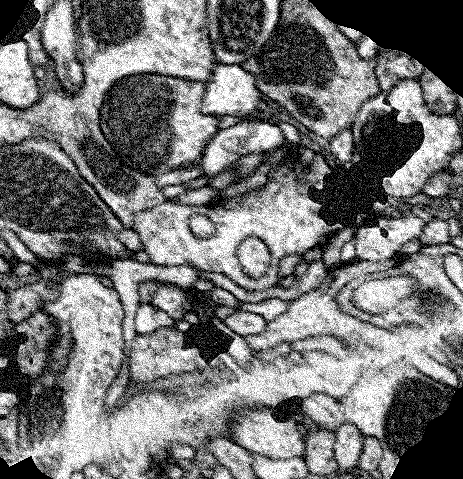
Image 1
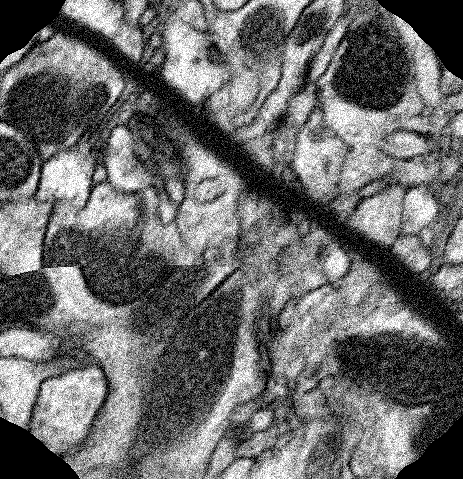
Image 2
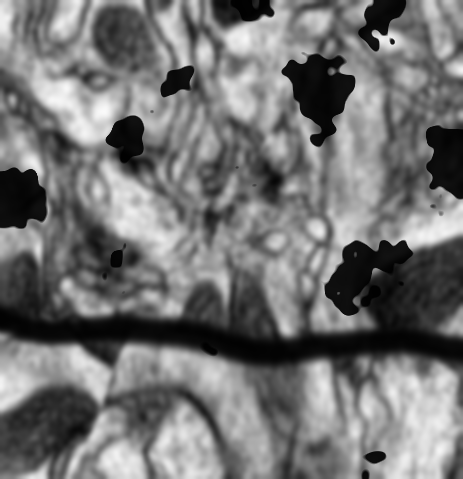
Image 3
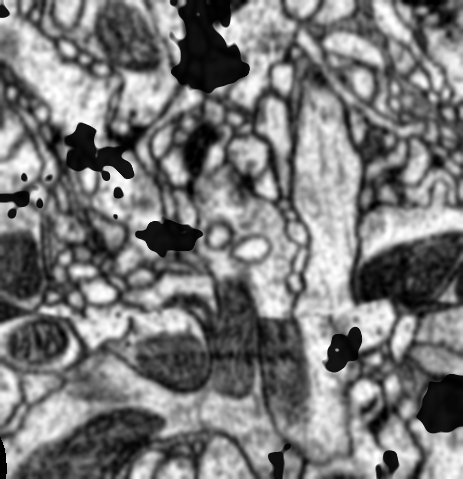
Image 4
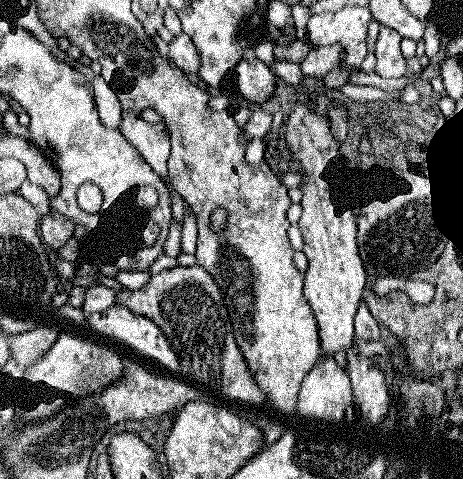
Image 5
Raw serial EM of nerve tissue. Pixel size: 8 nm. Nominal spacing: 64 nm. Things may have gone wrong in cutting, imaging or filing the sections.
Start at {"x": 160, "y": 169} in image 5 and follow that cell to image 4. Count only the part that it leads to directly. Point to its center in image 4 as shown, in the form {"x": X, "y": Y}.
{"x": 162, "y": 142}

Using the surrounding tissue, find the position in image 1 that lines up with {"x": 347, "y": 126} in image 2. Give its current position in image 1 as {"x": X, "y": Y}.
{"x": 361, "y": 396}

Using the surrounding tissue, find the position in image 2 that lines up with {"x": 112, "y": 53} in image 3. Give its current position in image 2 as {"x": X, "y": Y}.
{"x": 243, "y": 44}

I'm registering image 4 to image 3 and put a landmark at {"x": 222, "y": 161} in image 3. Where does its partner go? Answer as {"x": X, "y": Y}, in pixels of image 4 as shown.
{"x": 205, "y": 132}

